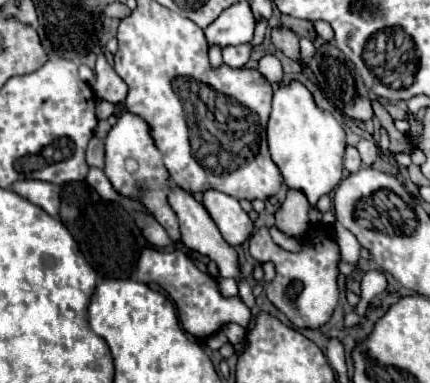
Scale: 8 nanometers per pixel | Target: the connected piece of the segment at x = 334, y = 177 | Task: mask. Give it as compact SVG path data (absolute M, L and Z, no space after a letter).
M292 80L288 84L278 84L274 90L266 138L270 156L280 168L284 184L306 194L312 206L310 220L320 222L322 214L316 212L318 198L334 190L334 186L342 180L342 156L346 148L346 134L342 124L330 112L316 106L314 96L302 82Z

